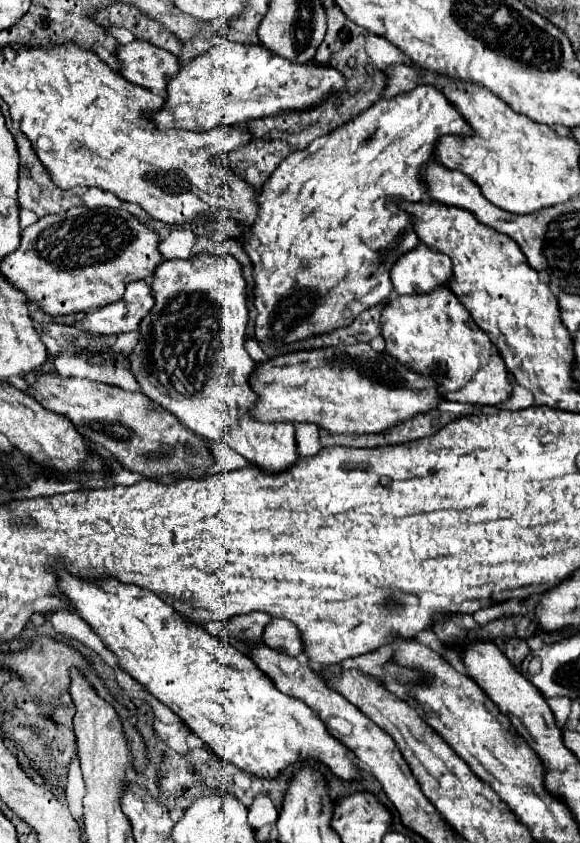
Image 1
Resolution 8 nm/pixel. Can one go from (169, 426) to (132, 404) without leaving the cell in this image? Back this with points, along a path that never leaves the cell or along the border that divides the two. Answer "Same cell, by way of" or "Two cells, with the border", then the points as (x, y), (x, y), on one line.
Same cell, by way of (148, 421)

